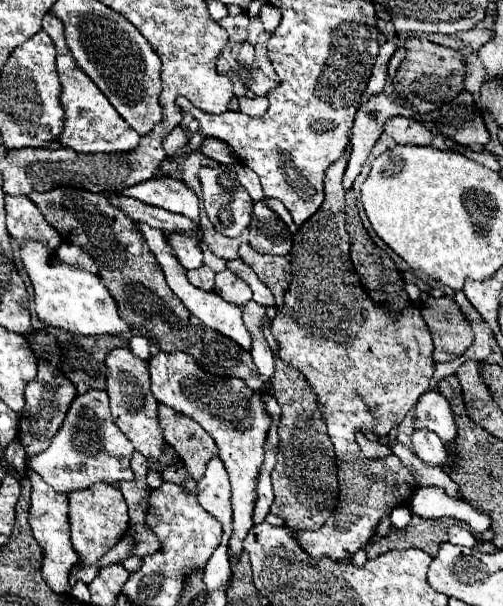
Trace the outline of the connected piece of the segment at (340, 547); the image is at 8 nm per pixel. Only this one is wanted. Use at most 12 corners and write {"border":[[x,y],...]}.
{"border":[[342,176],[294,236],[276,356],[312,386],[340,498],[312,556],[348,560],[414,492],[388,434],[428,390],[416,306],[350,262]]}

